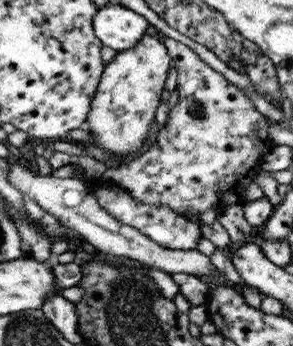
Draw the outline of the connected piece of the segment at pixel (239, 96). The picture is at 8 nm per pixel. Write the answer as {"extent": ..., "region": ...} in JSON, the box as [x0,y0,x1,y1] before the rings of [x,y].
{"extent":[104,24,276,215],"region":[[[150,24],[146,34],[160,38],[173,59],[173,66],[178,72],[177,106],[170,109],[167,124],[164,129],[157,131],[150,149],[129,163],[111,167],[104,174],[104,179],[128,190],[135,200],[145,204],[164,204],[179,214],[187,214],[184,210],[195,210],[200,215],[204,210],[219,211],[229,204],[244,203],[246,186],[254,182],[263,170],[264,154],[269,154],[276,147],[269,142],[266,117],[255,108],[255,104],[245,95],[246,92],[231,84],[221,72],[205,64],[195,50],[165,34],[161,36],[159,28],[153,24]]]}

